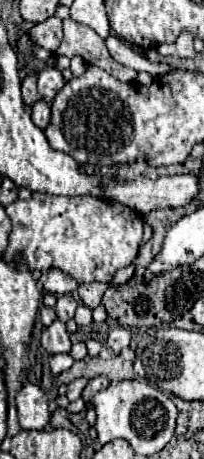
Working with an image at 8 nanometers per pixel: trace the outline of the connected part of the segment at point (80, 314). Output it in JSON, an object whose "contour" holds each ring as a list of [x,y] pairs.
{"contour":[[[80,303],[78,309],[76,309],[74,319],[76,319],[76,323],[78,323],[80,327],[82,327],[82,325],[90,325],[90,323],[92,323],[92,309],[86,307],[84,303]]]}

